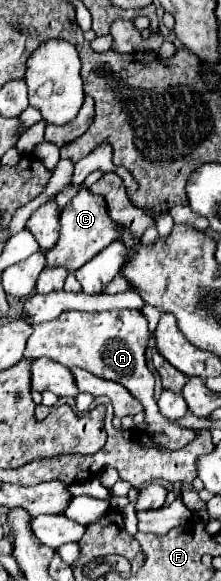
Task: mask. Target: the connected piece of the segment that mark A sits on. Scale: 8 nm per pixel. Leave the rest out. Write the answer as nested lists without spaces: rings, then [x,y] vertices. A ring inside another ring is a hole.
[[[112,309],[100,313],[84,313],[84,311],[64,311],[58,319],[40,323],[34,327],[34,333],[28,337],[24,357],[38,359],[48,357],[62,363],[68,369],[80,367],[90,371],[92,375],[120,381],[142,405],[148,423],[148,433],[156,445],[162,449],[180,449],[190,439],[194,439],[192,429],[184,429],[164,419],[158,411],[154,399],[154,375],[146,365],[146,345],[150,339],[148,321],[142,311],[136,309]]]

